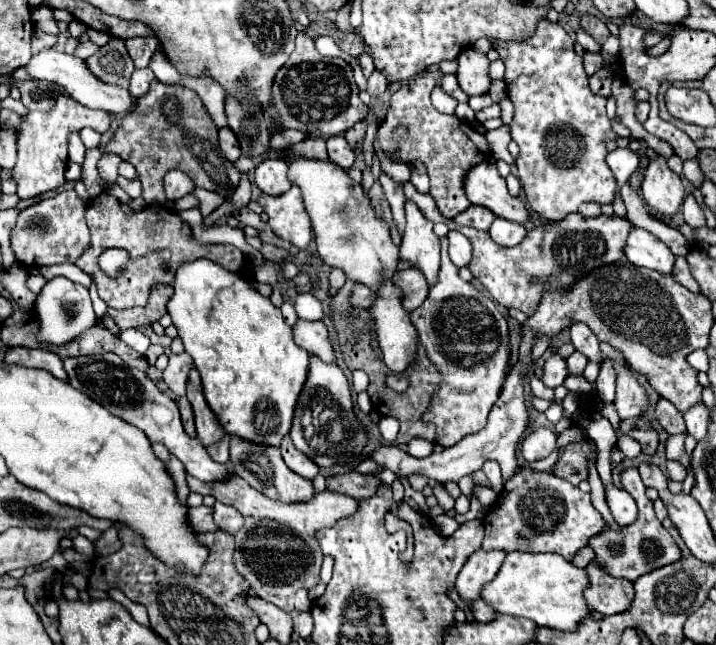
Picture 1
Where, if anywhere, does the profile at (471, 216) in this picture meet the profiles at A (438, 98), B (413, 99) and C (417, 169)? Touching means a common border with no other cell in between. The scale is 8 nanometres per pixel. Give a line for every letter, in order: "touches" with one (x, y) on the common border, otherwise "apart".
A: apart
B: touches (461, 211)
C: apart

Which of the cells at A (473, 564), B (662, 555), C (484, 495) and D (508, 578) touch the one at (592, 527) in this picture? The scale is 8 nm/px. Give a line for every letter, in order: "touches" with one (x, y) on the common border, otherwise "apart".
A: touches (494, 548)
B: touches (595, 535)
C: touches (493, 503)
D: touches (540, 552)

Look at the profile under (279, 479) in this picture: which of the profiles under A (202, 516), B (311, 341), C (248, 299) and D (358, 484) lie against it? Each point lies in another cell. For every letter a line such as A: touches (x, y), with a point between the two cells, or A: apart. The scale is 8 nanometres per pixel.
A: apart
B: apart
C: touches (255, 441)
D: apart

